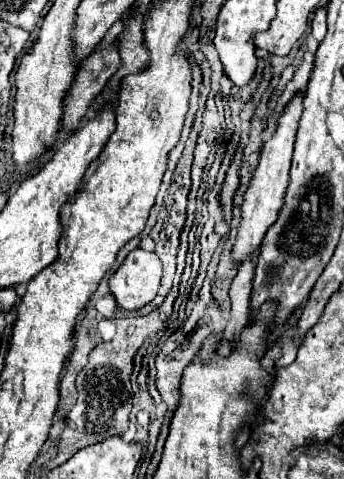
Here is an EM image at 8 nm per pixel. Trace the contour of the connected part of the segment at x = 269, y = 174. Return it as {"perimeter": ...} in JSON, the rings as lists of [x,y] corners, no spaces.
{"perimeter":[[[298,92],[284,108],[276,122],[274,134],[264,142],[262,146],[262,156],[260,164],[250,180],[250,188],[244,194],[244,204],[242,204],[242,224],[238,228],[236,244],[234,244],[234,260],[242,262],[246,256],[254,254],[266,234],[266,230],[274,224],[278,210],[282,208],[284,202],[284,192],[288,188],[288,170],[290,170],[290,160],[294,152],[294,136],[298,132],[298,120],[302,118],[302,100],[304,92]]]}

